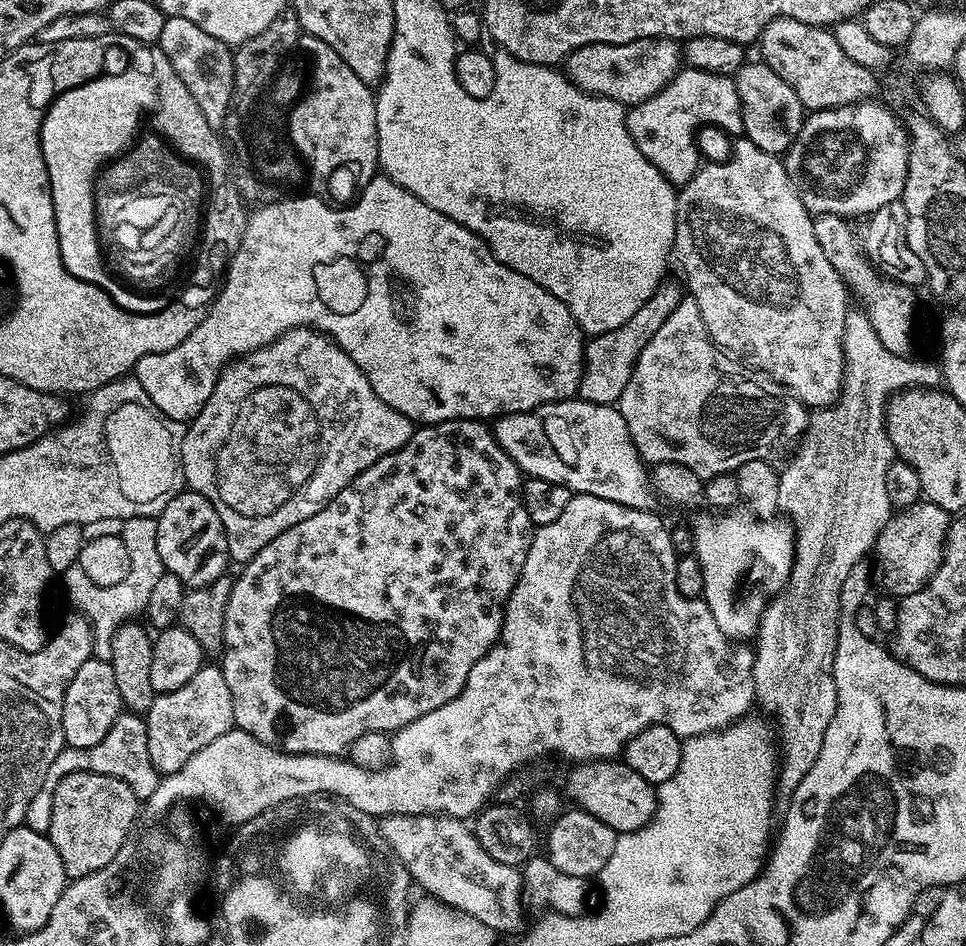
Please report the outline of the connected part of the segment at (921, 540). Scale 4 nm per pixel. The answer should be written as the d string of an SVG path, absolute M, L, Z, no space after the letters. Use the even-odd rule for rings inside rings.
M921 498L906 508L893 511L874 545L874 572L884 576L883 591L895 598L919 592L932 579L944 556L944 537L948 534L950 514L927 498Z

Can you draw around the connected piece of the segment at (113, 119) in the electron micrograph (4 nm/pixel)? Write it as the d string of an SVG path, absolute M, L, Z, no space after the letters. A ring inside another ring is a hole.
M120 36L119 46L127 55L125 68L113 76L101 74L95 80L61 92L49 104L40 127L42 154L54 202L60 257L74 278L88 276L86 282L90 283L100 280L100 264L105 261L96 260L96 249L102 246L102 241L96 223L94 181L102 165L121 155L137 139L143 112L149 117L166 116L155 114L162 108L162 100L194 100L190 98L190 90L186 90L186 82L180 81L178 86L170 86L168 82L164 84L164 72L156 74L150 66L146 68L150 74L142 72L142 66L136 62L144 50L140 50L142 46L136 46L136 40L130 42L129 36ZM178 88L182 88L182 94L178 94Z

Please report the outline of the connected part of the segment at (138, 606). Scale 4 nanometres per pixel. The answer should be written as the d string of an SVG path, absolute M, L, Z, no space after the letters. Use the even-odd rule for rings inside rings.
M135 516L123 521L122 535L126 542L126 550L130 554L130 570L126 573L126 578L118 582L118 586L107 589L103 593L104 600L88 600L90 585L86 574L80 569L79 563L70 566L70 570L62 573L64 580L64 592L68 595L68 600L73 604L75 611L88 619L88 624L92 627L92 650L95 659L111 661L112 659L112 639L123 624L129 623L133 618L145 611L148 607L150 590L158 583L158 578L162 578L165 572L162 554L158 554L158 526L155 516Z

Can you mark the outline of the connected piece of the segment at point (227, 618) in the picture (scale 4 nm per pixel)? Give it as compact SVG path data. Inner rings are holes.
M447 420L417 427L413 431L410 442L406 442L406 446L378 458L378 462L374 462L374 466L362 470L362 474L358 474L358 478L354 478L354 482L346 485L325 508L318 510L318 514L310 514L310 518L298 522L298 526L290 526L290 530L278 534L278 538L274 538L274 542L262 546L262 550L258 550L258 554L254 554L254 558L243 565L241 572L244 573L238 578L235 577L232 593L228 595L228 605L224 611L224 647L222 649L222 657L224 656L222 671L226 678L226 686L230 686L230 698L234 702L233 725L237 729L245 731L246 734L253 735L258 742L265 743L268 747L278 748L283 752L294 755L322 755L340 758L347 753L350 745L362 734L367 732L395 734L410 722L422 718L422 714L430 714L430 710L438 710L438 706L446 706L446 702L458 698L458 694L470 678L470 670L474 670L477 662L500 639L500 631L504 625L504 609L512 596L516 580L522 574L522 566L526 566L526 554L530 550L533 531L533 522L526 514L524 505L520 467L510 458L510 454L506 454L506 450L502 450L502 446L496 441L495 431L487 423L479 420Z

